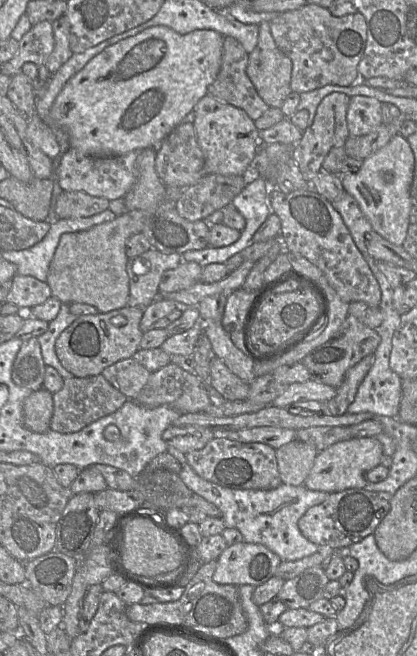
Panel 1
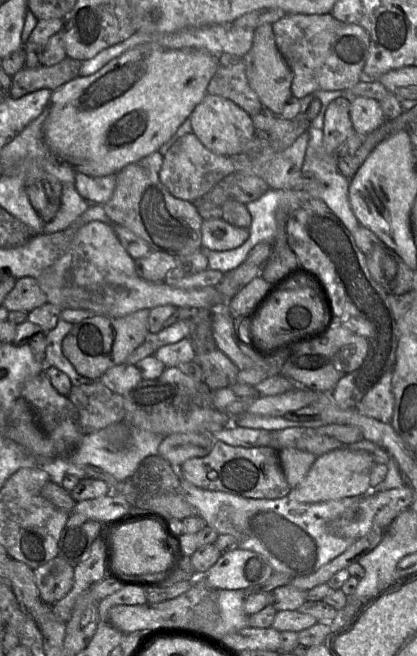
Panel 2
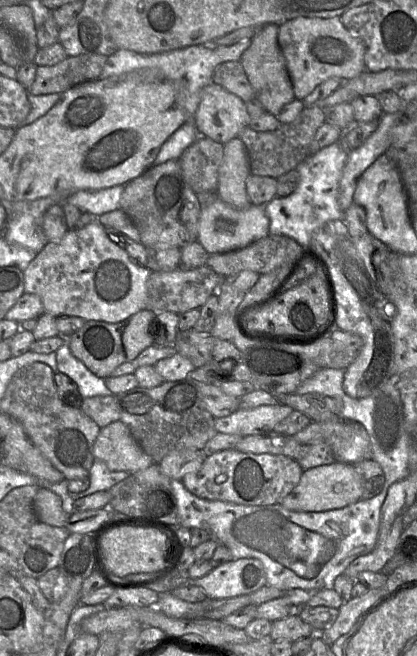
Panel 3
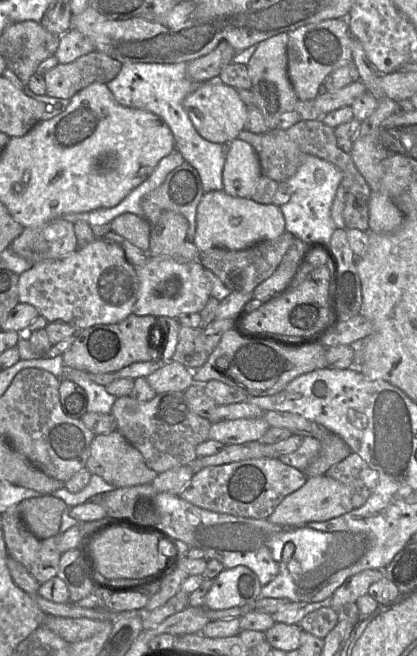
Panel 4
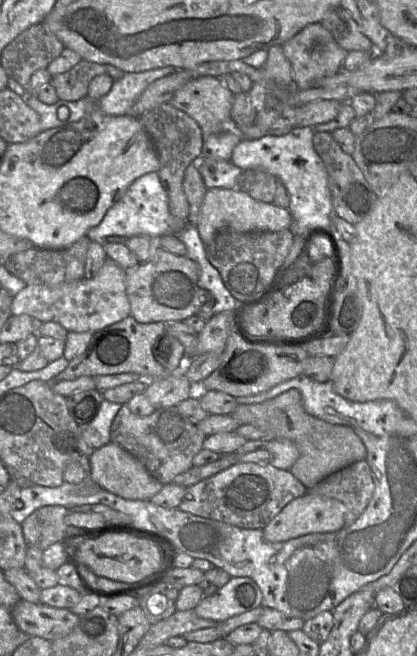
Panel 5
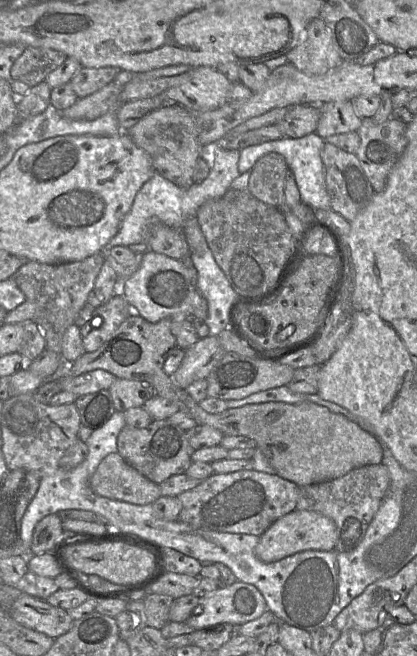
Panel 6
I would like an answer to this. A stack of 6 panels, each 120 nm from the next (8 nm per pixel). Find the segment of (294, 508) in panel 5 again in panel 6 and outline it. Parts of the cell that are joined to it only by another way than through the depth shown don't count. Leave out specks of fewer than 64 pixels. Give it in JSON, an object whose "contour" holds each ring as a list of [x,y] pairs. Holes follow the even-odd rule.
{"contour":[[[294,510],[276,520],[261,536],[255,556],[265,563],[282,560],[306,550],[332,551],[338,544],[338,530],[330,518],[308,510]]]}

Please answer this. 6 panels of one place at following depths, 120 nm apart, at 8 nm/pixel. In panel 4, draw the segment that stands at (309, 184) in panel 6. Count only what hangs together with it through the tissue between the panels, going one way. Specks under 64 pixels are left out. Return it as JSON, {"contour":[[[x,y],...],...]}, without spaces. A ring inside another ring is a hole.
{"contour":[[[306,155],[296,173],[286,181],[290,200],[279,206],[285,218],[285,231],[305,243],[318,239],[330,241],[336,229],[331,207],[341,180],[342,172],[335,165],[317,156]]]}

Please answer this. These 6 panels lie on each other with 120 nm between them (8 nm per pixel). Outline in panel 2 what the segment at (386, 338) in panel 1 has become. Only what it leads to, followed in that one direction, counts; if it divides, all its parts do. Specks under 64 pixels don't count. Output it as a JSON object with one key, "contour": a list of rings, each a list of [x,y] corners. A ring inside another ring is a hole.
{"contour":[[[393,369],[387,371],[358,402],[355,410],[359,414],[391,424],[395,404],[391,386],[392,374]]]}

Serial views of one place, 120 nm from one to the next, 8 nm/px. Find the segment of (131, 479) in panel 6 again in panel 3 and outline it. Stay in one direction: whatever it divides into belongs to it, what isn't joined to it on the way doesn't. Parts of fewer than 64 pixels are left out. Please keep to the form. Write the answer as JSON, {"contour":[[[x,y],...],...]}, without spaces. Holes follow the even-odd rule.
{"contour":[[[122,421],[113,422],[101,429],[94,443],[93,456],[104,462],[111,471],[130,474],[142,471],[154,463]]]}

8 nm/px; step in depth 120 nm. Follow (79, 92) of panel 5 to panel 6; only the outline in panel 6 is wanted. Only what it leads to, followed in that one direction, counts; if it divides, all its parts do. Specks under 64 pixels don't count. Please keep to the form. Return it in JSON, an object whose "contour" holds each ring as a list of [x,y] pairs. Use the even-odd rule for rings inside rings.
{"contour":[[[82,67],[69,82],[78,98],[85,98],[110,84],[122,69]]]}

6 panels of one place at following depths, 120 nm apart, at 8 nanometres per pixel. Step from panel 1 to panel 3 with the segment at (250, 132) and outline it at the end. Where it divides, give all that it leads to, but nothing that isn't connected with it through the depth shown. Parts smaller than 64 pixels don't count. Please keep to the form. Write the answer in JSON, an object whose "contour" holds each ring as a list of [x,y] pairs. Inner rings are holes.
{"contour":[[[209,83],[200,92],[199,106],[192,122],[199,136],[224,145],[248,127],[250,116],[241,98]]]}

